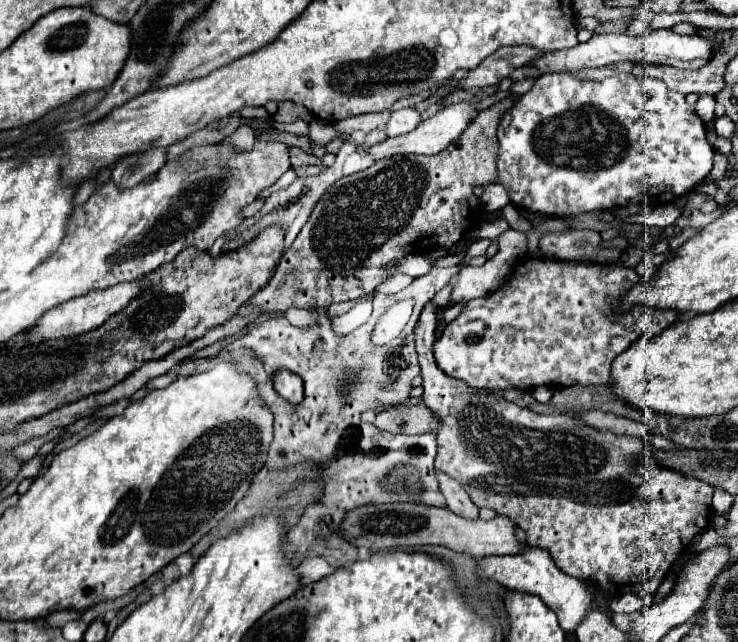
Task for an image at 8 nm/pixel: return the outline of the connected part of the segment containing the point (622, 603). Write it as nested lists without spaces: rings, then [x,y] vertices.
[[[628,593],[628,595],[620,597],[620,599],[614,599],[610,603],[610,609],[612,609],[612,613],[626,613],[626,615],[630,615],[630,613],[636,613],[640,609],[646,609],[652,603],[652,599],[654,597],[640,597],[640,595],[636,597],[634,593]]]

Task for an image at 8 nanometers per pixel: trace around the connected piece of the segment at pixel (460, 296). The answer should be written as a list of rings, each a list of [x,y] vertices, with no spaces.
[[[508,229],[504,231],[500,237],[498,237],[498,253],[488,259],[482,267],[470,267],[470,265],[464,265],[454,281],[454,289],[452,289],[452,305],[456,301],[470,301],[470,299],[476,299],[476,297],[482,297],[482,295],[488,295],[492,293],[494,289],[498,289],[514,271],[516,267],[516,261],[520,261],[528,251],[528,233],[520,233],[516,229]]]

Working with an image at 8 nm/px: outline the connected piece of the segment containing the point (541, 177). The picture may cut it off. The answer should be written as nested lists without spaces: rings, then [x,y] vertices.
[[[546,73],[540,75],[532,89],[524,95],[520,95],[514,101],[514,107],[510,109],[510,121],[508,111],[502,115],[502,121],[498,125],[498,157],[496,157],[496,169],[498,169],[498,183],[508,191],[510,201],[526,211],[540,213],[540,215],[556,215],[556,217],[568,217],[568,215],[580,215],[590,211],[604,211],[620,205],[628,205],[630,201],[642,201],[642,199],[656,199],[656,203],[670,203],[688,191],[692,191],[698,183],[702,183],[710,169],[712,169],[712,157],[714,147],[706,139],[706,125],[696,115],[694,107],[686,103],[682,93],[670,91],[662,81],[644,77],[636,79],[632,73],[620,73],[612,75],[602,81],[590,81],[590,79],[576,79],[572,73]]]

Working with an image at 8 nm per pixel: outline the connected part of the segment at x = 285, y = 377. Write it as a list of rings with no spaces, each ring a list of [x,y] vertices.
[[[276,371],[272,377],[274,389],[288,401],[292,403],[300,403],[302,401],[302,377],[294,375],[292,371]]]

